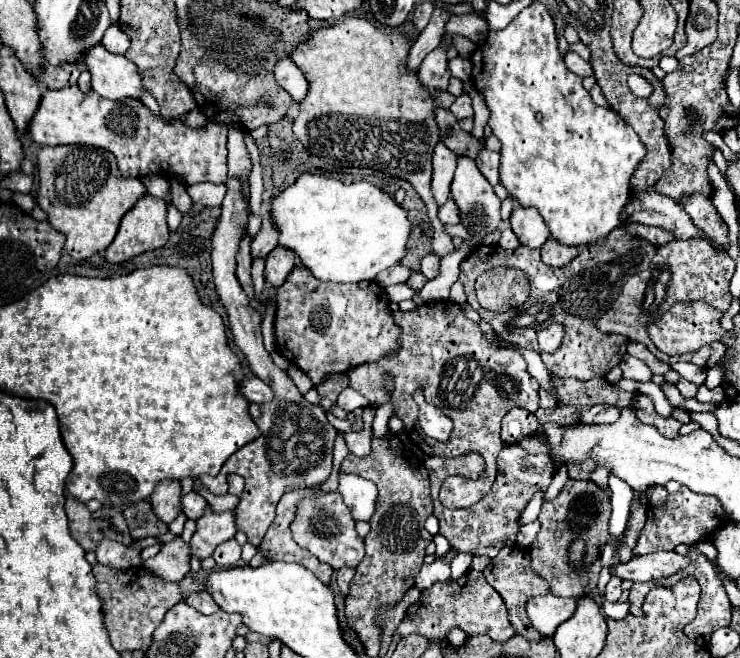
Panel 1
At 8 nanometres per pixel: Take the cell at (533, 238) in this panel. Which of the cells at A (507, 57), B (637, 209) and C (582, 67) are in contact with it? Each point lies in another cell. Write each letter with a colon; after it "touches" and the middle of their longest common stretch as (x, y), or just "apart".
A: touches (539, 215)
B: apart
C: apart

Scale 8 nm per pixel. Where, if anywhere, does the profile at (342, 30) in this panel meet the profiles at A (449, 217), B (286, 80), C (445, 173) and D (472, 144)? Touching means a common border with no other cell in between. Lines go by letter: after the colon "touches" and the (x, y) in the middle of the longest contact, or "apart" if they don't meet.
A: touches (438, 217)
B: touches (303, 75)
C: touches (431, 175)
D: touches (435, 120)

